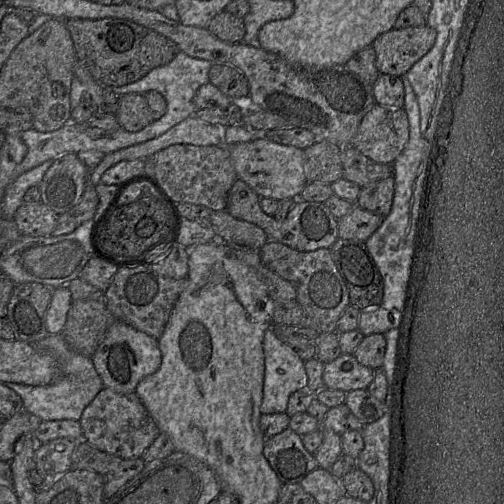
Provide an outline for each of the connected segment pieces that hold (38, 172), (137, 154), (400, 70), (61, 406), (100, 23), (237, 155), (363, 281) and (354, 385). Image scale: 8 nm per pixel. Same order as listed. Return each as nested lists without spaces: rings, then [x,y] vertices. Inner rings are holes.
[[[47,160],[21,173],[7,186],[1,204],[1,216],[4,219],[13,219],[16,210],[23,203],[23,197],[26,191],[32,186],[39,186],[44,174],[52,165],[52,162],[53,160]]]
[[[190,116],[155,139],[106,154],[99,164],[90,170],[88,183],[93,186],[99,184],[102,174],[121,161],[147,159],[174,144],[226,145],[226,127],[221,124],[210,124],[196,116]]]
[[[430,26],[393,28],[379,35],[372,44],[380,74],[401,77],[433,46],[436,31]]]
[[[61,333],[48,335],[33,345],[35,345],[38,351],[50,353],[55,356],[59,363],[60,375],[50,384],[43,386],[31,386],[11,382],[4,384],[21,397],[23,401],[23,411],[37,416],[42,421],[64,419],[79,421],[85,407],[104,387],[91,357],[71,349],[63,339]]]
[[[65,19],[73,40],[76,63],[84,66],[104,87],[136,82],[153,69],[170,63],[180,52],[177,44],[159,32],[126,19]]]
[[[259,138],[228,146],[237,179],[245,182],[260,198],[298,199],[308,184],[304,150]]]
[[[338,238],[330,251],[348,288],[350,304],[361,311],[379,307],[383,279],[365,242]]]
[[[341,354],[325,364],[325,388],[350,392],[367,389],[375,378],[375,370],[360,364],[353,354]]]

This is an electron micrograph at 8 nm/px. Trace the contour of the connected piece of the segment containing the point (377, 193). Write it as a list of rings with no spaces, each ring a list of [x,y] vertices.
[[[392,175],[363,187],[355,205],[369,212],[386,217],[392,207],[394,189],[395,179]]]

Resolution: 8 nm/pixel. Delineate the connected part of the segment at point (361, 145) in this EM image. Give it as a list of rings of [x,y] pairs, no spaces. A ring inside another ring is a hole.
[[[375,103],[363,117],[352,146],[369,159],[383,164],[393,164],[409,139],[409,121],[403,108],[388,108]]]

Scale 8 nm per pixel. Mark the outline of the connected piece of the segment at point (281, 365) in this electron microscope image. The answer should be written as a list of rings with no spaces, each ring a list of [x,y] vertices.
[[[268,328],[264,334],[265,374],[262,414],[286,413],[290,396],[308,387],[305,361]]]

